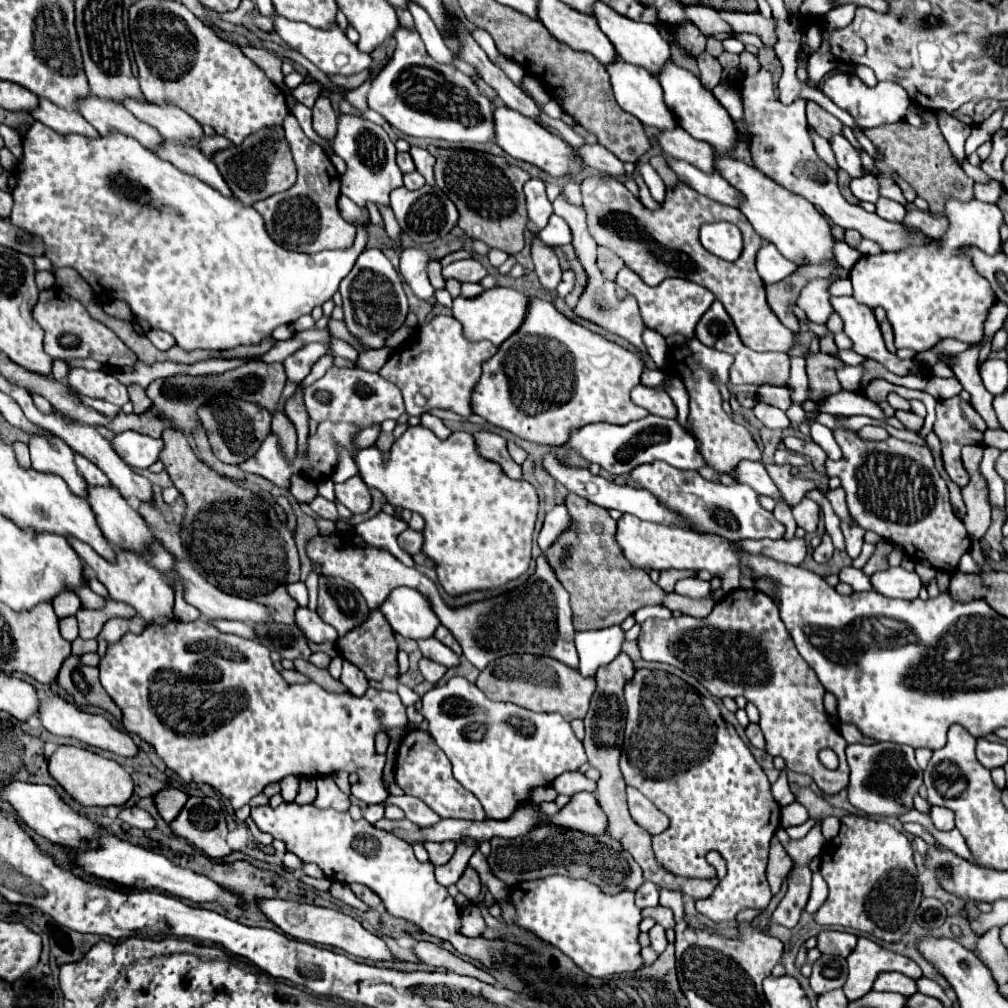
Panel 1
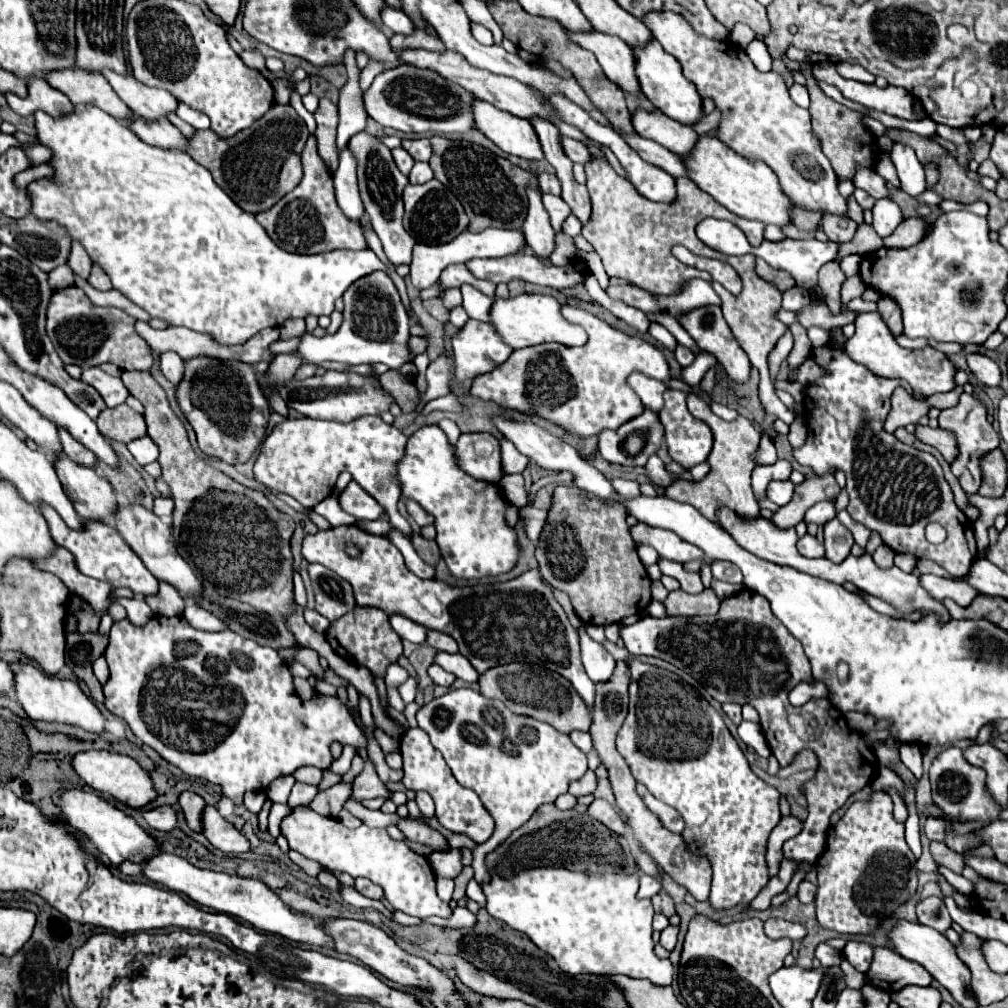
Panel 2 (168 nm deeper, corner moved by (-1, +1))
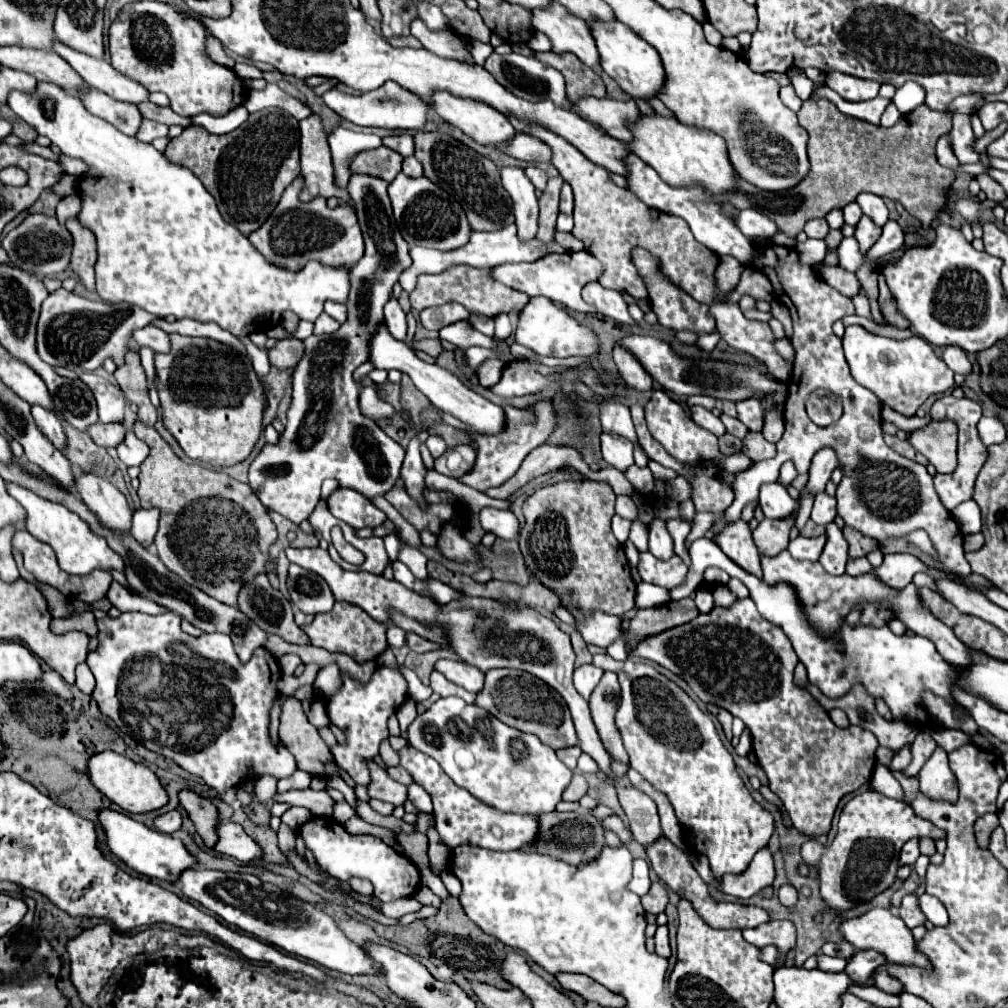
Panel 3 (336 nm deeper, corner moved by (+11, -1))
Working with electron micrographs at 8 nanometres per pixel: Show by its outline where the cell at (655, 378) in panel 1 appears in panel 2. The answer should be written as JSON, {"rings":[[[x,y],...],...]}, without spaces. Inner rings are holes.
{"rings":[[[699,354],[699,358],[697,358],[691,366],[683,368],[681,380],[683,380],[685,384],[689,384],[689,386],[699,384],[699,382],[703,380],[705,372],[713,366],[713,362],[715,362],[715,360],[713,360],[713,356],[711,356],[711,354]]]}

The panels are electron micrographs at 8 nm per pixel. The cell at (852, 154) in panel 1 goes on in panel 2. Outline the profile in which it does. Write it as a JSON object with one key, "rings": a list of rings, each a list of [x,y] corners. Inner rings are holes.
{"rings":[[[857,166],[855,176],[853,176],[853,184],[855,184],[855,188],[861,188],[861,190],[869,192],[873,198],[889,198],[885,180],[873,168]]]}

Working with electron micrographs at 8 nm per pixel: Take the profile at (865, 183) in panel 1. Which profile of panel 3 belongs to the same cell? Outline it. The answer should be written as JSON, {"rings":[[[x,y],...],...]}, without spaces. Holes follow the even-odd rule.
{"rings":[[[857,202],[847,204],[847,206],[843,208],[843,214],[845,214],[845,224],[849,224],[849,226],[857,226],[857,222],[859,222],[861,216],[863,216],[863,212],[861,212],[861,208],[859,208]]]}

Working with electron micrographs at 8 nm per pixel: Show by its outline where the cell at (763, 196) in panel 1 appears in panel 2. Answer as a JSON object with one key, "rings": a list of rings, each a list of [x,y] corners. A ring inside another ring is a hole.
{"rings":[[[701,136],[697,140],[695,150],[683,158],[685,164],[689,166],[689,178],[695,180],[701,190],[711,194],[719,204],[723,204],[733,214],[745,220],[759,220],[765,226],[773,224],[779,226],[781,230],[793,224],[791,220],[793,200],[781,190],[777,174],[773,174],[773,170],[763,162],[747,160],[735,150],[731,150],[727,144],[711,136]]]}

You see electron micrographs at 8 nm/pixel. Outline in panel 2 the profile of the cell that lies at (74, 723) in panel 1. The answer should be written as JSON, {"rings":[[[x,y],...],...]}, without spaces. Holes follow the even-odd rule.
{"rings":[[[33,664],[19,666],[15,670],[15,698],[27,712],[31,720],[41,720],[41,722],[59,722],[59,724],[73,724],[81,726],[83,730],[101,736],[105,732],[105,718],[101,710],[87,698],[77,682],[71,680],[59,680],[55,676],[47,676],[43,670],[35,668]]]}

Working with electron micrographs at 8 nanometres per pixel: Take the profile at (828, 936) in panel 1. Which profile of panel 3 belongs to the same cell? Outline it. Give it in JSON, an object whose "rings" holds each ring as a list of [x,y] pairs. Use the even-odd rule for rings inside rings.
{"rings":[[[859,950],[847,962],[845,972],[849,972],[849,976],[853,976],[855,982],[861,982],[861,980],[867,980],[871,976],[871,972],[875,968],[879,968],[881,964],[885,964],[885,962],[887,962],[887,958],[881,952],[875,952],[875,950]]]}

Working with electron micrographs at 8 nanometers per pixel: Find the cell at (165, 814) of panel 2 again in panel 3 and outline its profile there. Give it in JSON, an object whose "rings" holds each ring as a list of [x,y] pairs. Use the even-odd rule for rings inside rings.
{"rings":[[[177,810],[167,812],[167,814],[159,816],[159,818],[155,818],[155,822],[153,822],[153,826],[155,826],[157,830],[165,832],[165,834],[177,832],[177,830],[181,828],[181,824],[183,824],[183,816],[181,816],[181,812],[177,812]]]}

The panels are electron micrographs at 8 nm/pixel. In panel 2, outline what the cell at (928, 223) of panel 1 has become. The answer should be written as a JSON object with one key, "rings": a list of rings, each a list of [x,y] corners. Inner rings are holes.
{"rings":[[[919,216],[905,218],[899,224],[899,228],[895,228],[893,234],[889,234],[883,240],[883,244],[889,248],[909,248],[909,246],[913,246],[925,238],[927,228],[929,228],[929,222],[925,218],[919,218]]]}

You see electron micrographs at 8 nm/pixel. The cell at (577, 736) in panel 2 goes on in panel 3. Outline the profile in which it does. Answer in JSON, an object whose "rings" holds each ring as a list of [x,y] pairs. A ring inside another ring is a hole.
{"rings":[[[573,746],[573,748],[563,748],[563,750],[557,750],[557,758],[569,768],[569,770],[575,770],[577,768],[577,758],[581,756],[581,748],[579,746]]]}

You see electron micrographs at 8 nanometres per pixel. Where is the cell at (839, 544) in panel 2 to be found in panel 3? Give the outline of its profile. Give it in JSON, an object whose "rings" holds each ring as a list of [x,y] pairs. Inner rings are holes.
{"rings":[[[831,522],[827,526],[827,544],[823,548],[823,554],[821,554],[819,562],[829,574],[839,576],[839,574],[845,574],[847,560],[849,560],[847,540],[843,538],[843,532],[837,528],[837,524]]]}

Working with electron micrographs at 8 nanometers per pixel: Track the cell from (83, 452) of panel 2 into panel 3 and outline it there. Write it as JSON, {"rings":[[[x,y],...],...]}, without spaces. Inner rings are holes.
{"rings":[[[33,406],[33,418],[37,420],[37,426],[45,432],[45,436],[57,446],[57,448],[63,448],[65,446],[65,434],[63,434],[63,428],[61,428],[61,422],[59,418],[55,416],[53,410],[49,408],[43,408],[43,406]]]}

